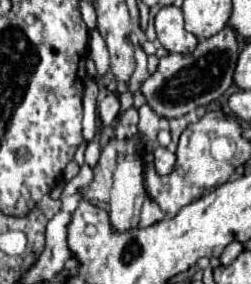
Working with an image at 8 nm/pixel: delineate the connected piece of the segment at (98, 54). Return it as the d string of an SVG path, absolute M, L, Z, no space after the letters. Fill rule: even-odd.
M96 29L90 31L88 49L90 49L90 57L96 63L96 77L94 77L94 81L100 83L102 77L106 75L106 71L108 71L108 49L106 49L106 43L102 41L102 37L100 37L100 33Z

